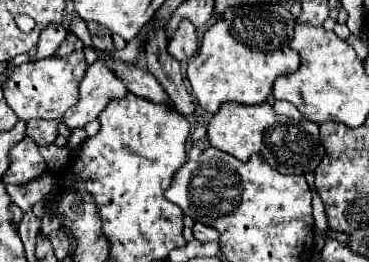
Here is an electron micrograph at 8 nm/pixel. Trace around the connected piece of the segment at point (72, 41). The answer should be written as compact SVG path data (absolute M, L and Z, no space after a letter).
M68 34L66 44L56 52L56 56L66 56L68 52L74 52L74 50L78 50L78 48L82 48L82 40L80 40L78 36L74 36L74 34Z

